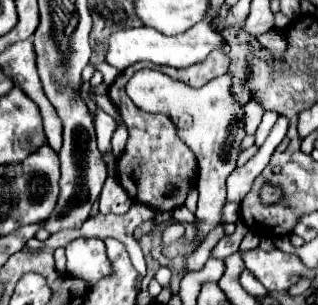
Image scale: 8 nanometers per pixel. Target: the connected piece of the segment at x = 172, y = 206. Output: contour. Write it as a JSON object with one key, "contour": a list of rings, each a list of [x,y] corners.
{"contour":[[[138,64],[126,68],[108,90],[108,96],[116,104],[130,134],[126,150],[116,162],[118,180],[136,202],[148,204],[158,212],[172,212],[184,204],[188,190],[194,186],[198,164],[192,150],[186,148],[184,142],[176,136],[176,130],[170,118],[162,114],[146,114],[138,106],[134,106],[134,102],[128,96],[124,96],[124,86],[138,68],[140,68]]]}

